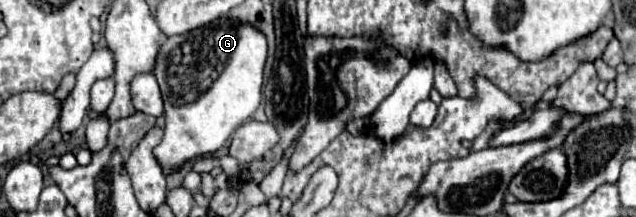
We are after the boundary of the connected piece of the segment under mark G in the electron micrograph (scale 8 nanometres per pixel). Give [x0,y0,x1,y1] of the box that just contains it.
[154,17,268,173]

